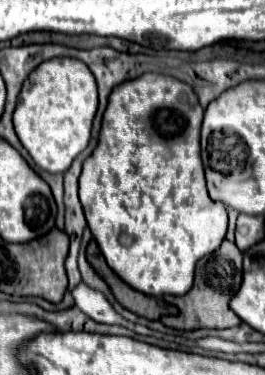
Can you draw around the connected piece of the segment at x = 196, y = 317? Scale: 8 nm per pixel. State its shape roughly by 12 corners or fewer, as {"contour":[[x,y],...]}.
{"contour":[[224,239],[198,261],[194,287],[166,297],[174,329],[228,329],[242,283],[242,253]]}

